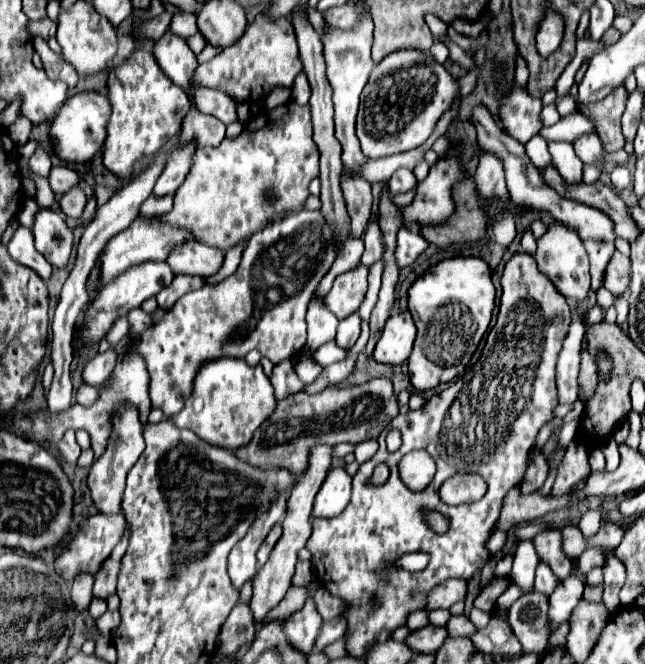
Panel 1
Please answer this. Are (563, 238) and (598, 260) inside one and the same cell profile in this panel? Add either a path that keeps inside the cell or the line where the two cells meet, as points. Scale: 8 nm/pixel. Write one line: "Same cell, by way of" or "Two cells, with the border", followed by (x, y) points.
Two cells, with the border (585, 242), (585, 248), (589, 257), (591, 290)

